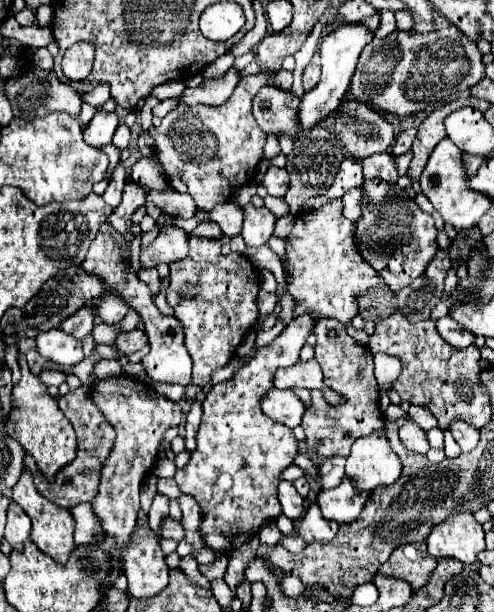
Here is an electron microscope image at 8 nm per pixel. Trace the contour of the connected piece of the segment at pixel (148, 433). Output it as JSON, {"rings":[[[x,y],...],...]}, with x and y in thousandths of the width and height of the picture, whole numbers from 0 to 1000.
{"rings":[[[231,616],[194,626],[186,632],[186,652],[211,685],[219,685],[235,704],[231,734],[202,766],[202,799],[186,819],[186,828],[190,838],[206,848],[211,868],[235,881],[239,894],[251,894],[275,858],[275,838],[283,835],[283,789],[316,753],[320,727],[328,724],[332,708],[344,698],[364,694],[368,665],[360,655],[344,655],[316,642],[304,629],[267,623],[259,616]]]}

